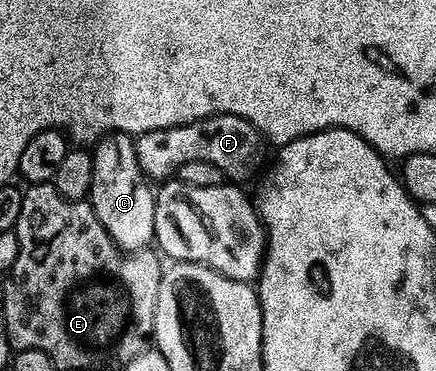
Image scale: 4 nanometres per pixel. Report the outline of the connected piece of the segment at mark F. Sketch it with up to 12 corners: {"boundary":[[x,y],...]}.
{"boundary":[[231,113],[137,134],[142,176],[192,159],[231,182],[259,176],[267,148]]}

